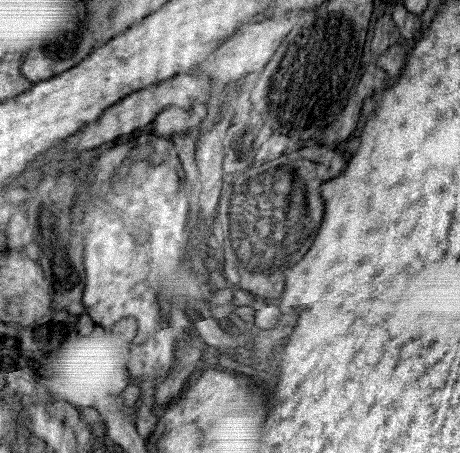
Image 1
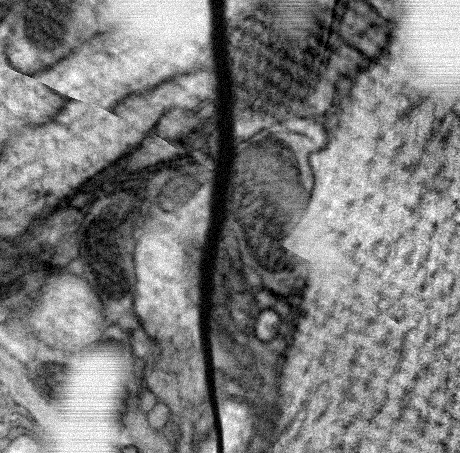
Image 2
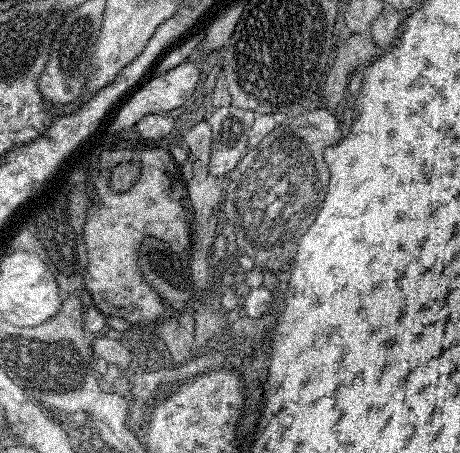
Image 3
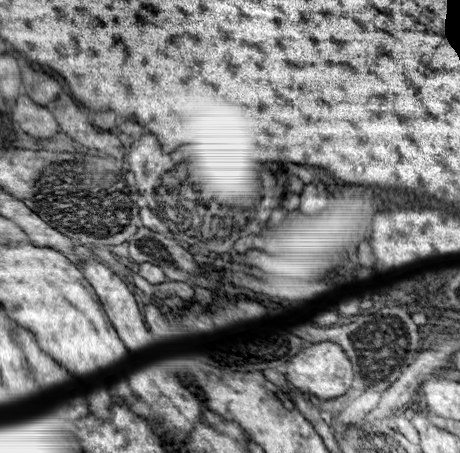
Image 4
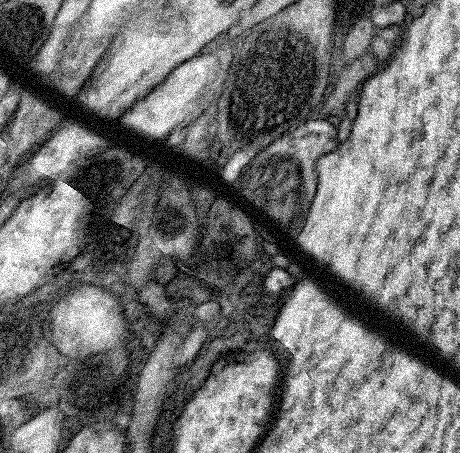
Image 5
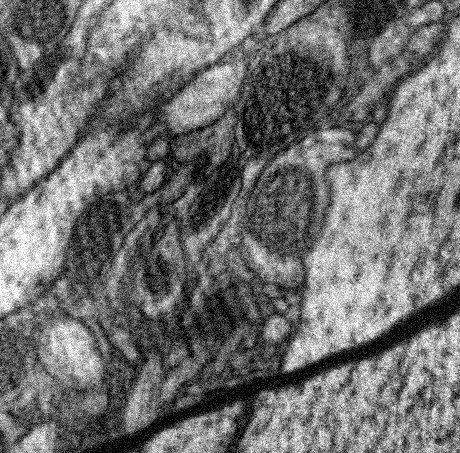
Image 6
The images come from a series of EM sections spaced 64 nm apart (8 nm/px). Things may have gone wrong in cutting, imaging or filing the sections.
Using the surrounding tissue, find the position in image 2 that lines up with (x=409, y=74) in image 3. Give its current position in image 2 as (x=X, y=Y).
(x=395, y=84)

